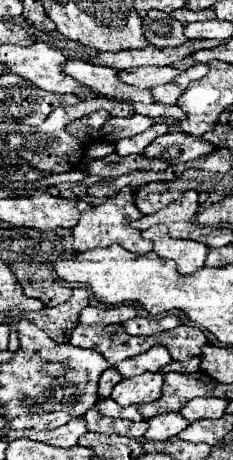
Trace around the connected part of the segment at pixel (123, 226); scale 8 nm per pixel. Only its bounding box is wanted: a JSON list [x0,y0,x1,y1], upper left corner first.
[72,188,152,254]

